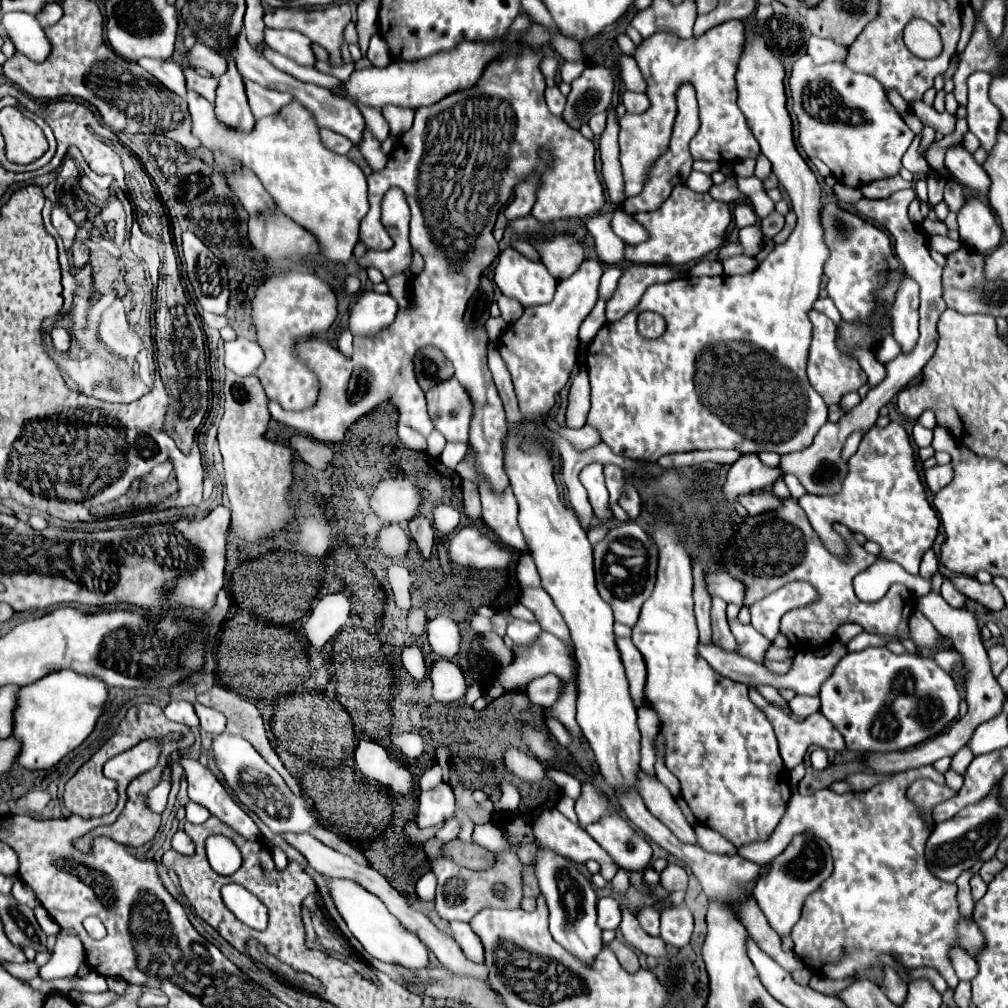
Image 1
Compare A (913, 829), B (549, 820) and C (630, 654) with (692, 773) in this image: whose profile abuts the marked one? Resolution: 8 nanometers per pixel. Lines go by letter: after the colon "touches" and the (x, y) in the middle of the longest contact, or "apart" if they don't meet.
A: touches (775, 827)
B: apart
C: touches (644, 665)

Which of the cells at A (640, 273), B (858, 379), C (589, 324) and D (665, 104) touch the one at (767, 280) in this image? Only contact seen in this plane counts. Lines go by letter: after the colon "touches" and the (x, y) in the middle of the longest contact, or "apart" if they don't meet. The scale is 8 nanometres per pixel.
A: touches (643, 295)
B: touches (807, 359)
C: touches (597, 332)
D: touches (736, 94)

